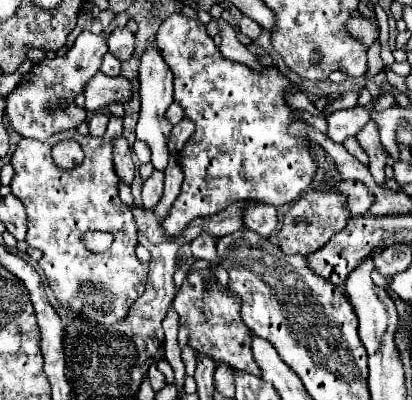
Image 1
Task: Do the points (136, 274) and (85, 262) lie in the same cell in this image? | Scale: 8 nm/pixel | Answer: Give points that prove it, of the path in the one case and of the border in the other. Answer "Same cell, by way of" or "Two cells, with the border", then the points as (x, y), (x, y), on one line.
Same cell, by way of (124, 275)

